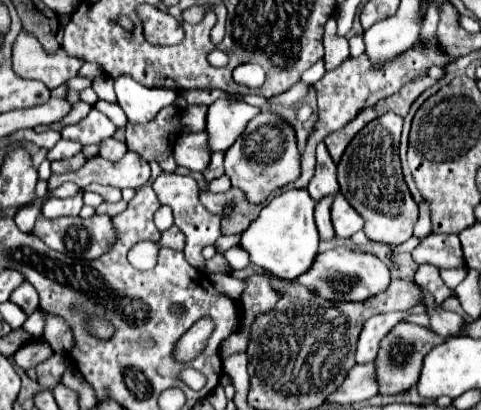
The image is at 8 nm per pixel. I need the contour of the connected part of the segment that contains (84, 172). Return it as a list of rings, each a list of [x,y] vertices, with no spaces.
[[[126,153],[116,163],[104,157],[92,157],[78,171],[70,171],[64,175],[50,175],[48,193],[66,181],[72,181],[82,189],[90,183],[112,185],[118,189],[126,189],[126,187],[140,189],[142,185],[146,185],[148,179],[150,179],[150,165],[136,153]]]

